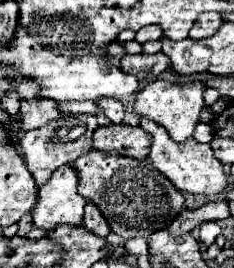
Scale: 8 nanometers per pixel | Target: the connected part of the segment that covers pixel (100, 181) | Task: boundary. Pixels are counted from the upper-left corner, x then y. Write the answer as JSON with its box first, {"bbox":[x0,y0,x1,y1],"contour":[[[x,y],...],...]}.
{"bbox":[70,147,184,241],"contour":[[[92,147],[70,163],[70,167],[78,173],[78,193],[100,209],[112,233],[118,235],[118,223],[124,221],[128,229],[122,235],[124,241],[134,237],[134,229],[160,231],[162,227],[168,227],[168,223],[172,223],[184,209],[184,195],[170,183],[170,179],[160,171],[154,171],[154,165],[148,159],[132,159]]]}

